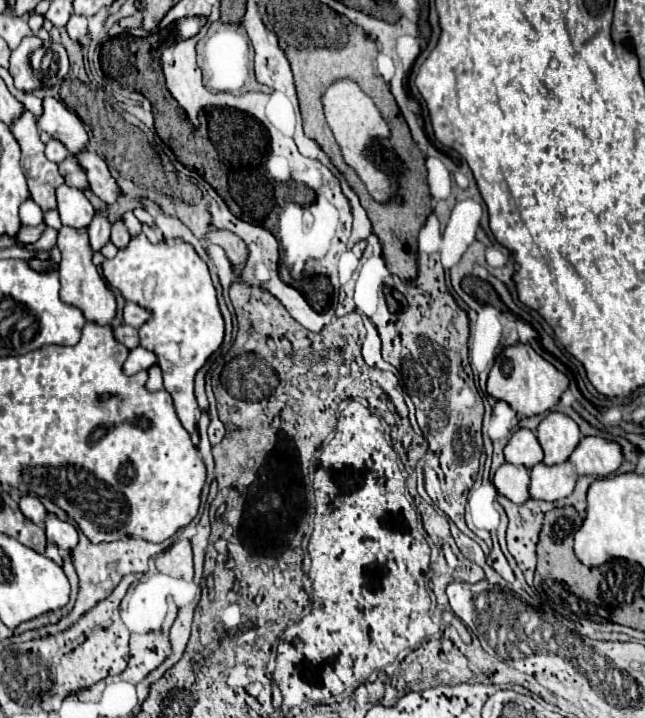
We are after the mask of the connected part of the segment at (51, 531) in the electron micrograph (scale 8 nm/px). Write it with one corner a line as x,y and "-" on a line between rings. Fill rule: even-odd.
48,513
46,517
46,537
56,543
62,551
72,551
78,543
78,531
70,521
62,521
56,515

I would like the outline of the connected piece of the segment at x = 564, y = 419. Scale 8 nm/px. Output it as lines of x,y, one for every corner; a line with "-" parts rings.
550,411
536,429
536,435
544,449
544,463
564,463
580,441
580,429
564,413

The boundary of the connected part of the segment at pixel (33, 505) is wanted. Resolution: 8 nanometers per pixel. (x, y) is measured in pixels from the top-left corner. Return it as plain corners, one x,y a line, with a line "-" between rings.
32,495
22,497
22,499
20,499
20,507
22,507
22,513
24,513
30,521
34,521
36,525
40,525
40,523
44,521
44,517
46,517
46,509
44,509
44,505
40,503
38,497
32,497

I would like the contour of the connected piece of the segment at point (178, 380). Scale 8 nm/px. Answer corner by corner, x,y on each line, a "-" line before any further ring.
140,233
130,237
130,243
114,259
102,263
102,273
108,285
118,289
126,301
150,311
150,319
138,327
140,345
158,357
164,389
172,395
178,419
186,431
194,431
198,413
194,377
224,339
224,321
206,263
184,239
154,245

